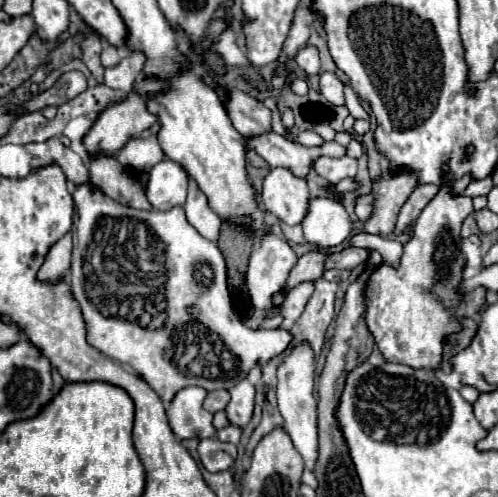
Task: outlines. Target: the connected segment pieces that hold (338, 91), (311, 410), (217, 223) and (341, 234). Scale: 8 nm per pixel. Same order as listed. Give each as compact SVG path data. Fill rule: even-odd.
M320 73L320 93L332 103L342 105L344 103L344 83L336 77L336 73Z
M302 343L296 345L290 355L278 367L278 407L284 417L284 429L290 433L290 439L296 451L302 455L306 469L314 471L318 457L318 425L316 425L316 399L314 399L314 353Z
M190 181L188 187L188 199L184 203L184 211L186 217L190 221L190 225L208 241L218 241L220 235L220 227L222 227L222 219L208 207L206 195L198 189L198 185L194 181Z
M322 197L308 201L308 217L304 217L302 227L306 241L318 249L336 247L352 233L346 209L340 203Z

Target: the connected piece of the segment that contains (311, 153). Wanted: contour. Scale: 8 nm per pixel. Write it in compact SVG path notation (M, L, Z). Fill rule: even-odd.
M260 133L260 137L242 137L246 147L254 149L270 167L290 167L296 175L306 177L310 165L320 157L327 155L340 157L346 152L346 147L332 141L322 147L302 147L284 139L278 133Z

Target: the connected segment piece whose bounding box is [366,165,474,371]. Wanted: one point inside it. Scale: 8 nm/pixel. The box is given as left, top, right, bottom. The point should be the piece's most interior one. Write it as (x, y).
(412, 309)

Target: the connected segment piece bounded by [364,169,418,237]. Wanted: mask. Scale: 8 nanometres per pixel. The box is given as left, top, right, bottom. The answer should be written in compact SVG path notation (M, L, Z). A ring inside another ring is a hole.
M386 169L380 179L372 185L372 217L364 223L364 231L378 233L386 237L394 231L398 211L408 199L408 195L416 189L416 173L408 173L408 169L400 169L400 173L392 173L392 169Z

